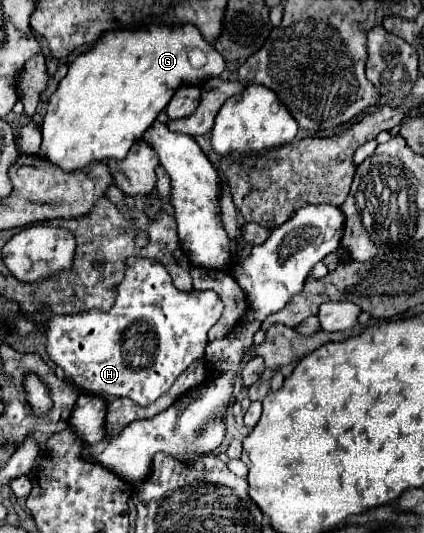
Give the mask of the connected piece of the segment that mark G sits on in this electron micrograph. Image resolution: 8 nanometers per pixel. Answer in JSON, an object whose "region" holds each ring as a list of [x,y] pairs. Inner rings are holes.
{"region":[[[149,24],[137,30],[105,32],[93,48],[69,64],[67,76],[53,92],[41,124],[41,156],[67,172],[107,158],[125,158],[179,86],[189,82],[199,86],[209,78],[217,78],[223,70],[223,56],[203,40],[193,24]],[[197,46],[207,58],[201,68],[193,68],[189,62],[189,50]]]}

